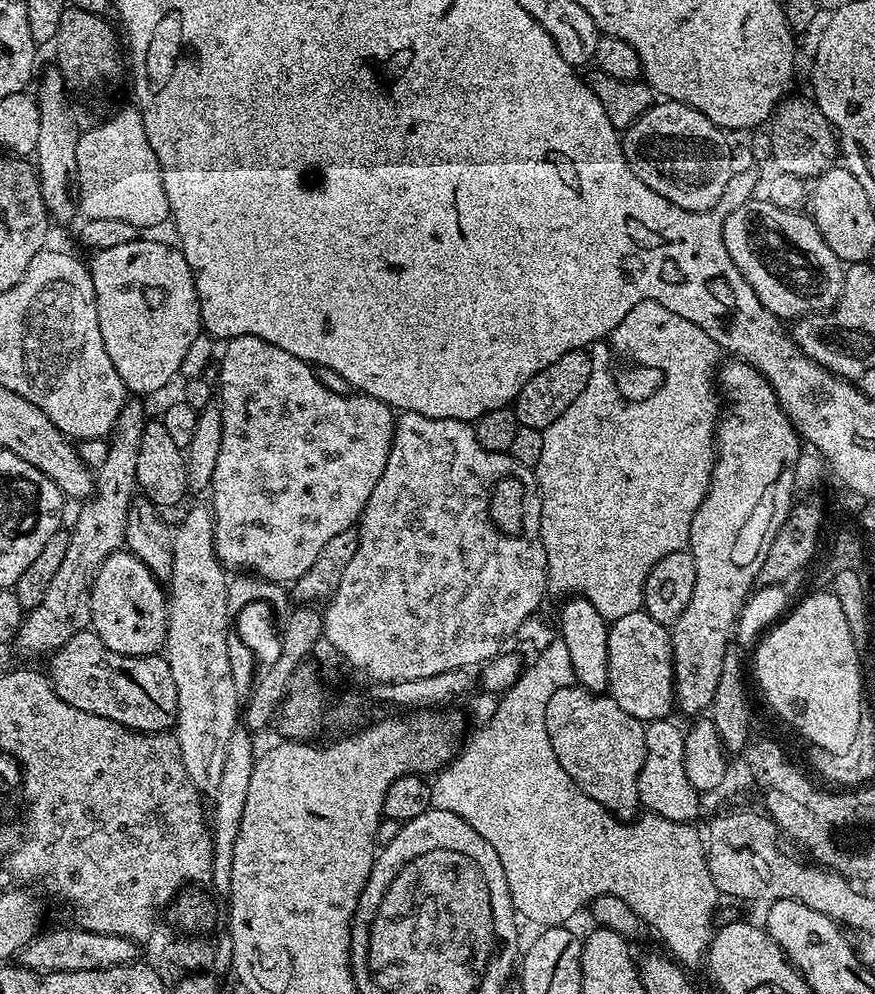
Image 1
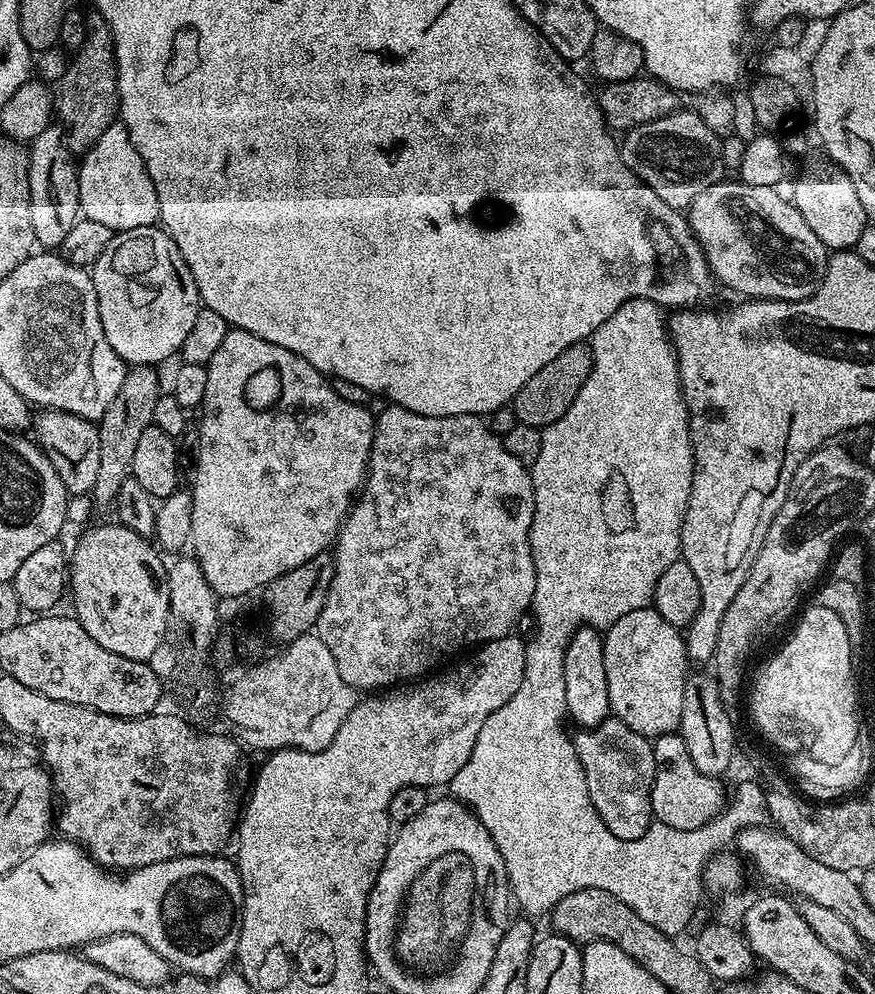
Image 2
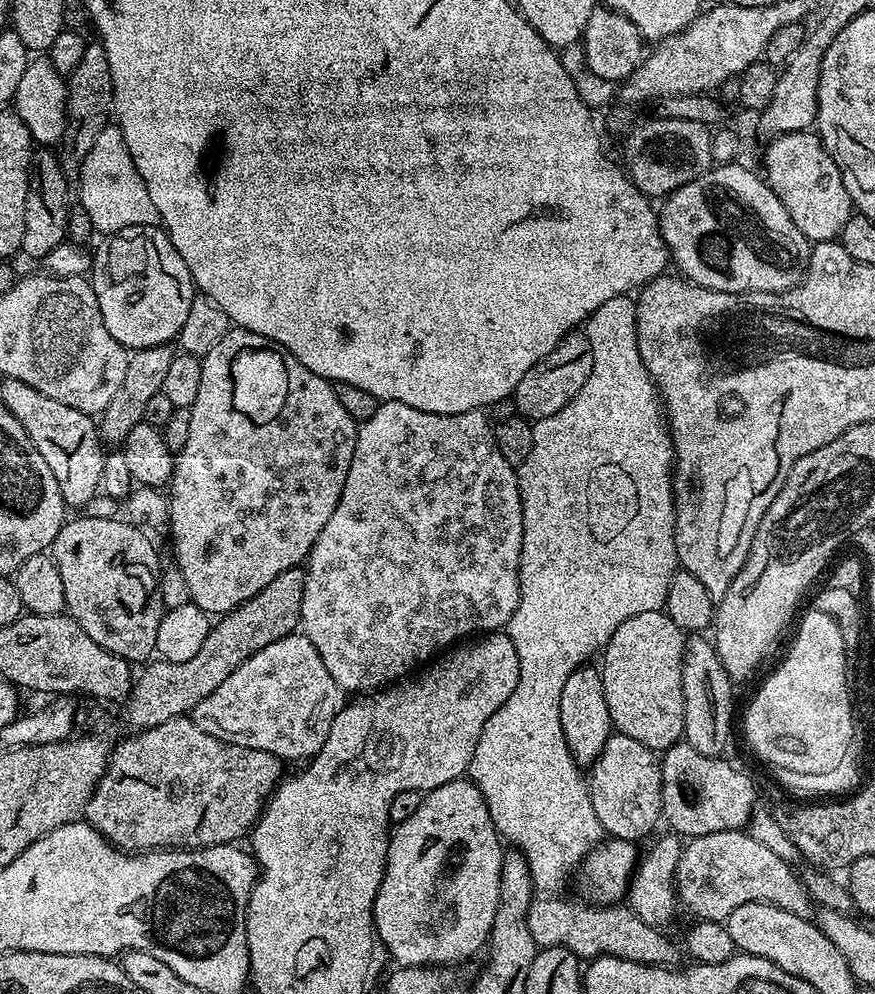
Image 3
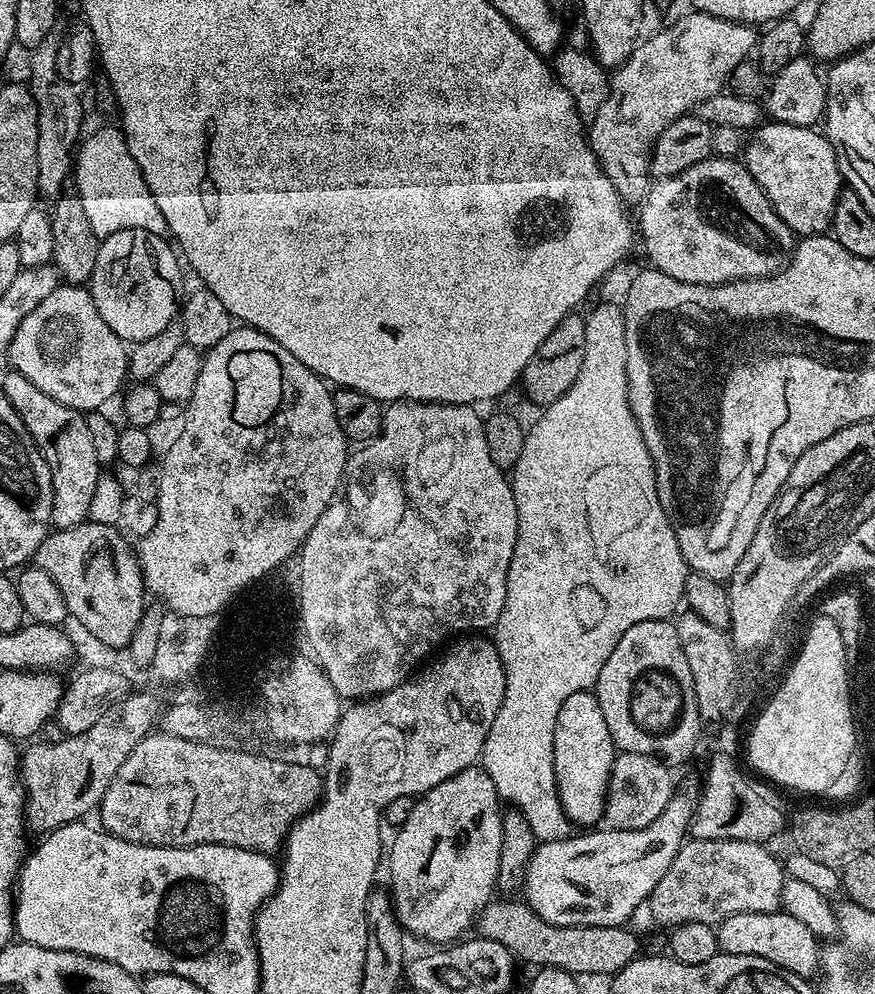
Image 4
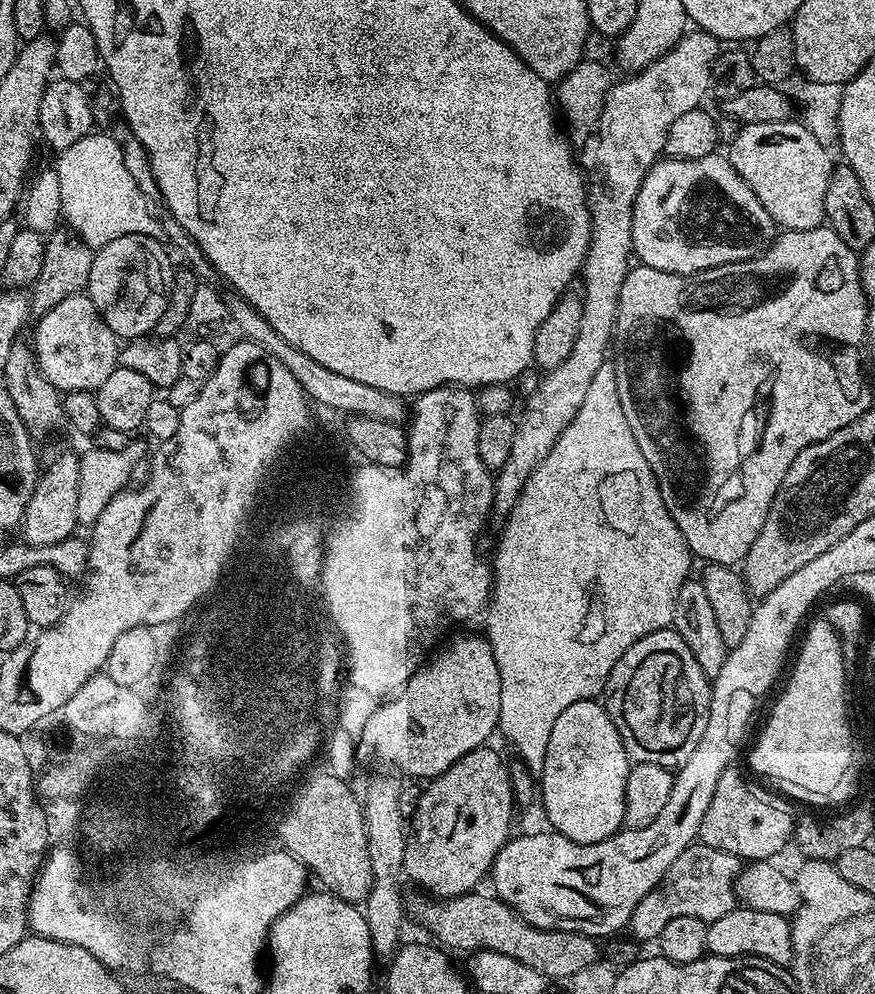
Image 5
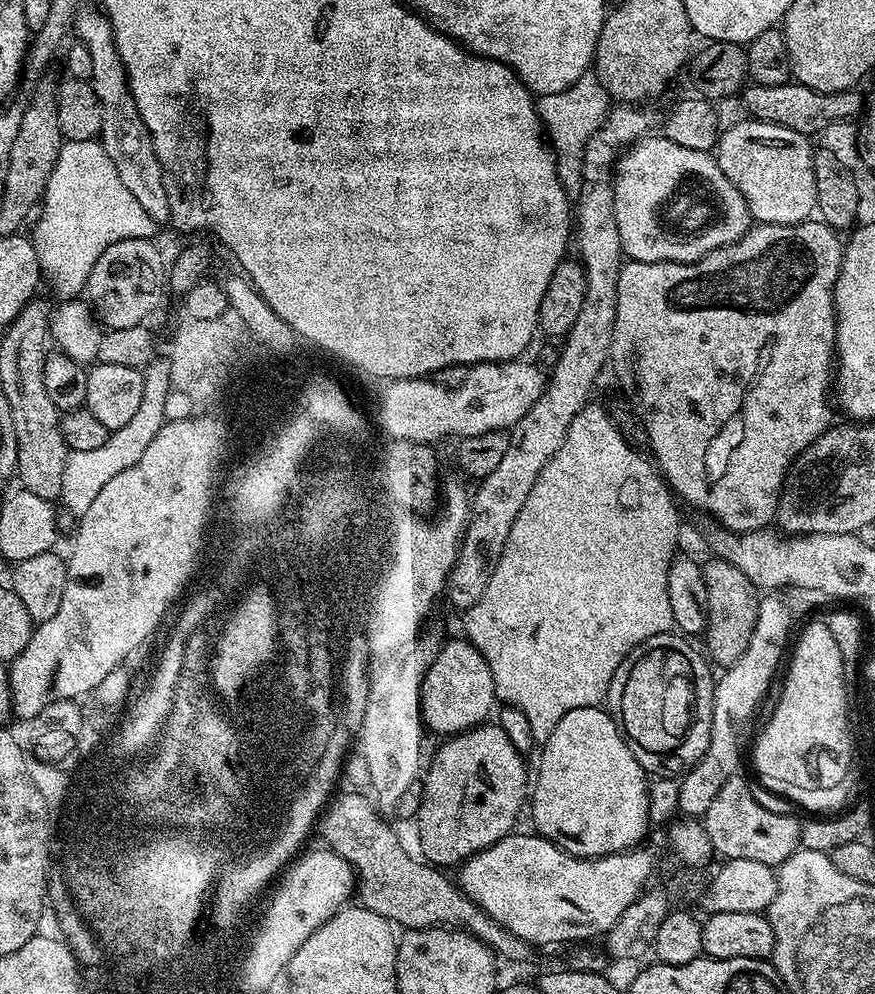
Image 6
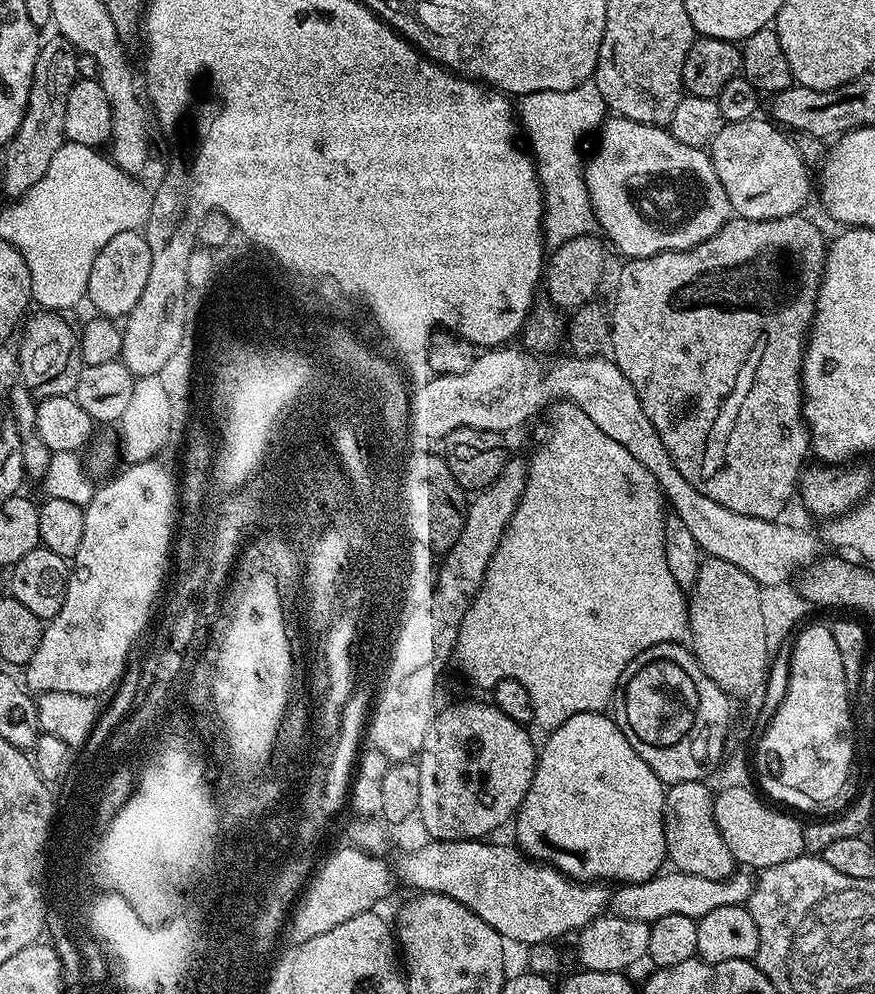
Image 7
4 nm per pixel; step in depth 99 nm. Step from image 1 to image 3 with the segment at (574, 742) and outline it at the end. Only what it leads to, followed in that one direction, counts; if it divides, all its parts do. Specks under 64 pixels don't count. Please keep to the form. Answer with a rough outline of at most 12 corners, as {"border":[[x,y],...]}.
{"border":[[616,732],[590,766],[594,814],[641,842],[662,820],[657,753]]}

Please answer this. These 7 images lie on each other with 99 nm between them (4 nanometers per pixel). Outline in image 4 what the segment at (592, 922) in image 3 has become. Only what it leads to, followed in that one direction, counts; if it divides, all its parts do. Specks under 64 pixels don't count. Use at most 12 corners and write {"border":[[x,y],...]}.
{"border":[[493,899],[479,935],[517,961],[577,978],[641,955],[628,926],[554,926],[526,902]]}

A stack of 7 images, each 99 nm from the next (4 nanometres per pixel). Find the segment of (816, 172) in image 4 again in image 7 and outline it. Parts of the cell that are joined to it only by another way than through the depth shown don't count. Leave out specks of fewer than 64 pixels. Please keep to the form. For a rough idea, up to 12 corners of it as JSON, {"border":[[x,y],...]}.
{"border":[[771,119],[725,123],[714,174],[741,220],[797,215],[809,165]]}

